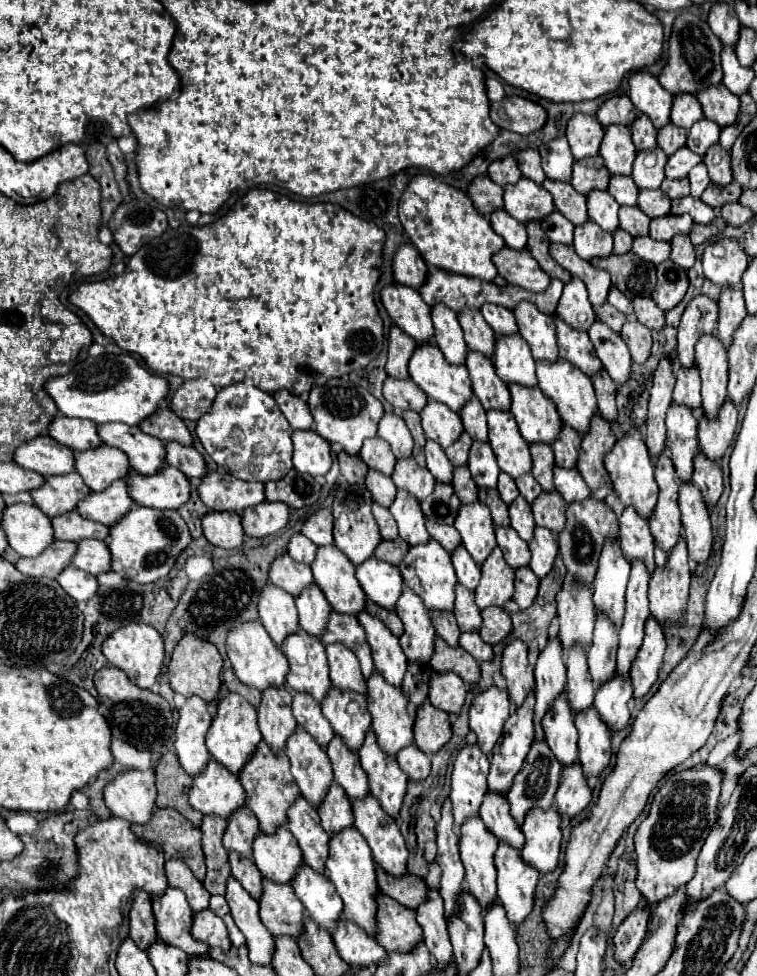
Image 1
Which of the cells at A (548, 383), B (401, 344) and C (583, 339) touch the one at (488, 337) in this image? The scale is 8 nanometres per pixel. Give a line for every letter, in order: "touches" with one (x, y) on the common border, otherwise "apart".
A: apart
B: apart
C: apart

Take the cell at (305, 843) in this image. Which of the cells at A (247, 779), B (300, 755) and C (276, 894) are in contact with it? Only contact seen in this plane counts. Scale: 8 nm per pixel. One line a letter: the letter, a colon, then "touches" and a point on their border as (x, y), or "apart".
A: touches (289, 808)
B: touches (309, 802)
C: apart

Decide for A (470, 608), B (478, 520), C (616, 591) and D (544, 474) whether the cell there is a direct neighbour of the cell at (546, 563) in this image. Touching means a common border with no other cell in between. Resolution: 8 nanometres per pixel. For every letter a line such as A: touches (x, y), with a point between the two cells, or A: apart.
A: apart
B: apart
C: apart
D: apart

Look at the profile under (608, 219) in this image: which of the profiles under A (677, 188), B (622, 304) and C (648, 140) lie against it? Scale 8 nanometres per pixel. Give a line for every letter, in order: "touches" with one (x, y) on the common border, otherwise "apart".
A: apart
B: apart
C: apart

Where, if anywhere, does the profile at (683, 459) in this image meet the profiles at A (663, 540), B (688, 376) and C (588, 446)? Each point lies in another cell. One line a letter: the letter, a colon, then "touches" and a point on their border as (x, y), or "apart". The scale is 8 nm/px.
A: touches (673, 467)
B: touches (681, 406)
C: apart

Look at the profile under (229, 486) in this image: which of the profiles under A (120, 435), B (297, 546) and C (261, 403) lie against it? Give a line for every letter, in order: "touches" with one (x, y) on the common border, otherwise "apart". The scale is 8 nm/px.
A: apart
B: apart
C: touches (240, 478)

